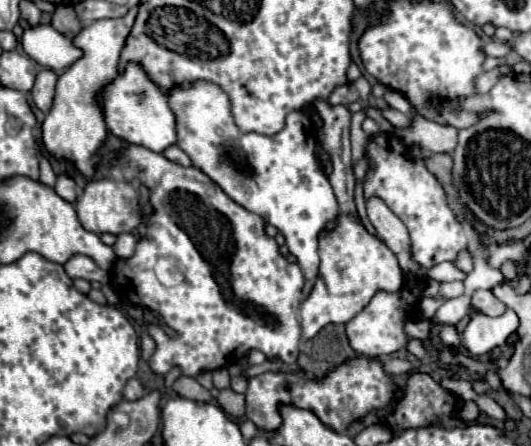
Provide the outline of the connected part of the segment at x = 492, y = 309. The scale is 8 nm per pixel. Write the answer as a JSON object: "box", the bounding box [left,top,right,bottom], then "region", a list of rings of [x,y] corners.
{"box":[472,290,506,316],"region":[[[480,290],[472,294],[472,308],[476,312],[488,314],[488,316],[500,316],[506,312],[506,306],[490,292],[490,290]]]}

